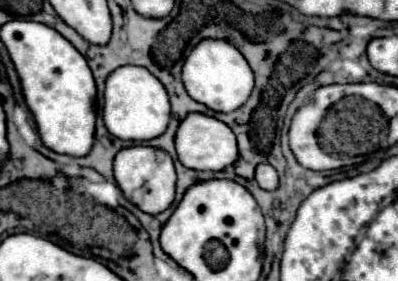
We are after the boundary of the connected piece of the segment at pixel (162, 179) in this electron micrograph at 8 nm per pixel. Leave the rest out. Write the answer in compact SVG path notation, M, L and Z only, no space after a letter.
M129 146L117 154L113 162L115 180L123 192L123 196L135 204L139 210L147 214L159 214L167 210L175 198L175 168L173 160L165 150L151 148L151 146Z

